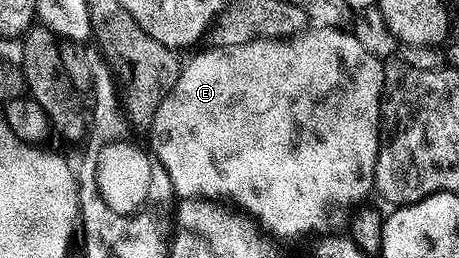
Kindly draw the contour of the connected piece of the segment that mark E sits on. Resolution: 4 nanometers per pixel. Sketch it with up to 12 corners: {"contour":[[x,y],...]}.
{"contour":[[312,26],[208,46],[151,155],[279,218],[371,193],[386,76]]}

